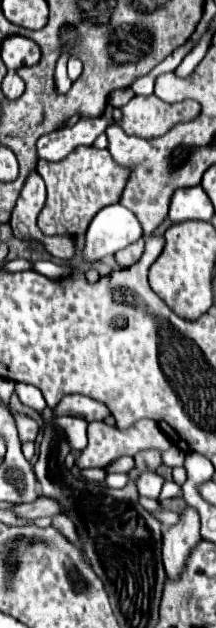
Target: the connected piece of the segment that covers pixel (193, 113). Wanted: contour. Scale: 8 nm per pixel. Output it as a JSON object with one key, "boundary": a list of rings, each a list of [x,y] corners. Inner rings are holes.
{"boundary":[[[148,95],[134,97],[121,111],[122,119],[113,124],[119,125],[129,136],[156,139],[168,133],[174,125],[196,119],[200,115],[200,105],[190,99],[170,105],[156,95]]]}

